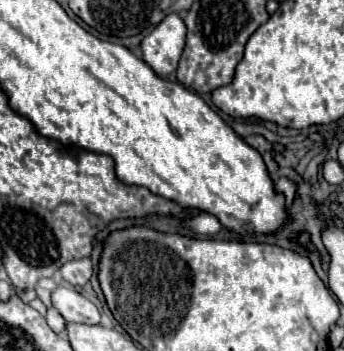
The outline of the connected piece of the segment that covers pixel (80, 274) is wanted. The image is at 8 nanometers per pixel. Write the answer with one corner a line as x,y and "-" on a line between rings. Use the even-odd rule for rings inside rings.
89,257
77,259
77,261
67,261
61,267
61,275
63,275
63,281
67,281
69,285
83,287
89,283
89,279
93,275
93,263

